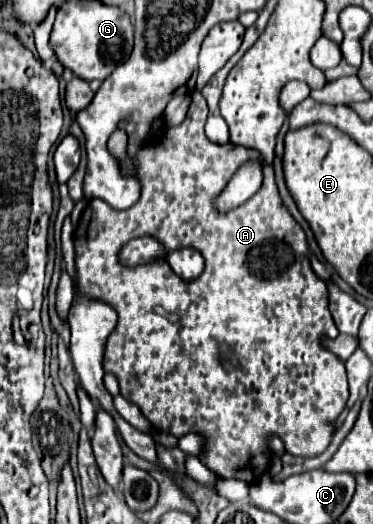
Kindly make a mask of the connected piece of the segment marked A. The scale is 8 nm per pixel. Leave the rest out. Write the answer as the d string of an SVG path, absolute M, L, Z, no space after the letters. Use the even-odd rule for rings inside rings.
M194 92L190 110L186 120L176 126L170 128L162 140L144 144L138 150L136 158L130 158L127 154L127 136L122 130L116 130L108 140L107 147L109 152L120 161L122 172L129 173L138 178L142 192L140 192L140 200L128 208L128 210L114 210L110 208L106 202L102 200L90 200L84 216L80 218L80 224L76 228L74 234L74 248L76 248L76 270L78 270L78 290L82 290L82 294L102 300L106 304L110 304L116 312L118 312L118 326L116 330L110 334L108 344L106 344L106 356L104 356L104 370L112 372L118 376L120 382L120 394L124 398L128 398L130 402L138 404L140 410L144 412L144 416L152 422L154 430L158 432L168 432L172 436L184 436L190 432L202 434L204 436L204 452L202 452L202 464L212 470L216 476L220 478L236 478L236 480L244 480L246 484L254 484L270 466L272 454L268 448L268 438L270 436L278 436L284 446L286 452L294 454L294 456L318 456L322 454L330 440L332 440L332 422L340 416L340 412L344 410L342 400L348 400L348 382L346 382L346 368L344 362L338 360L336 354L332 354L330 350L320 350L320 336L328 336L330 340L334 340L338 336L338 328L334 326L334 320L330 318L330 310L328 310L328 290L326 284L314 274L310 260L308 260L308 244L306 244L306 234L304 230L298 226L298 222L292 218L292 214L286 210L280 194L278 194L278 186L274 182L274 170L272 166L264 166L264 182L260 192L256 192L248 202L244 202L242 206L238 206L236 210L230 210L226 214L218 214L212 206L214 198L220 194L222 186L228 184L230 176L236 172L236 168L246 162L252 156L252 150L248 152L242 146L234 146L234 144L224 144L218 146L214 142L210 142L204 134L204 124L208 118L208 106L206 100L200 92ZM140 236L154 236L158 238L164 246L172 248L178 244L196 248L202 252L204 260L206 260L206 268L200 274L200 278L196 280L182 280L176 274L172 274L172 268L166 262L152 262L146 266L138 266L138 268L126 268L118 264L118 252L120 248L132 240L132 238L140 238Z

